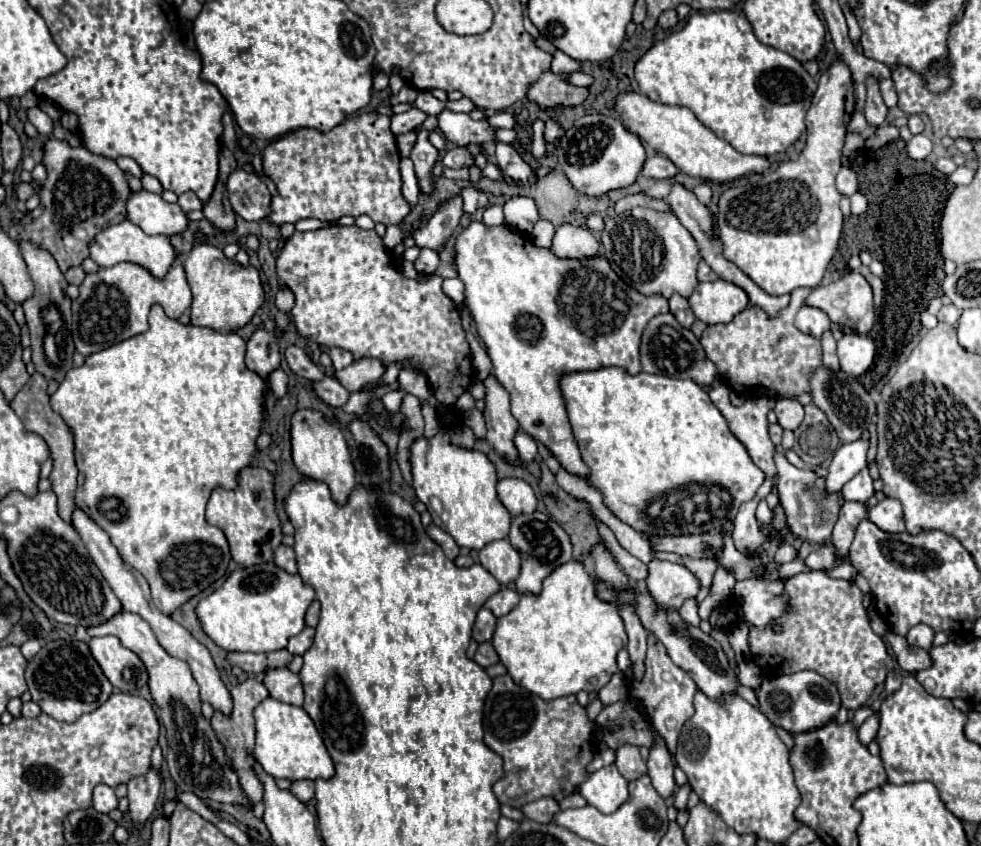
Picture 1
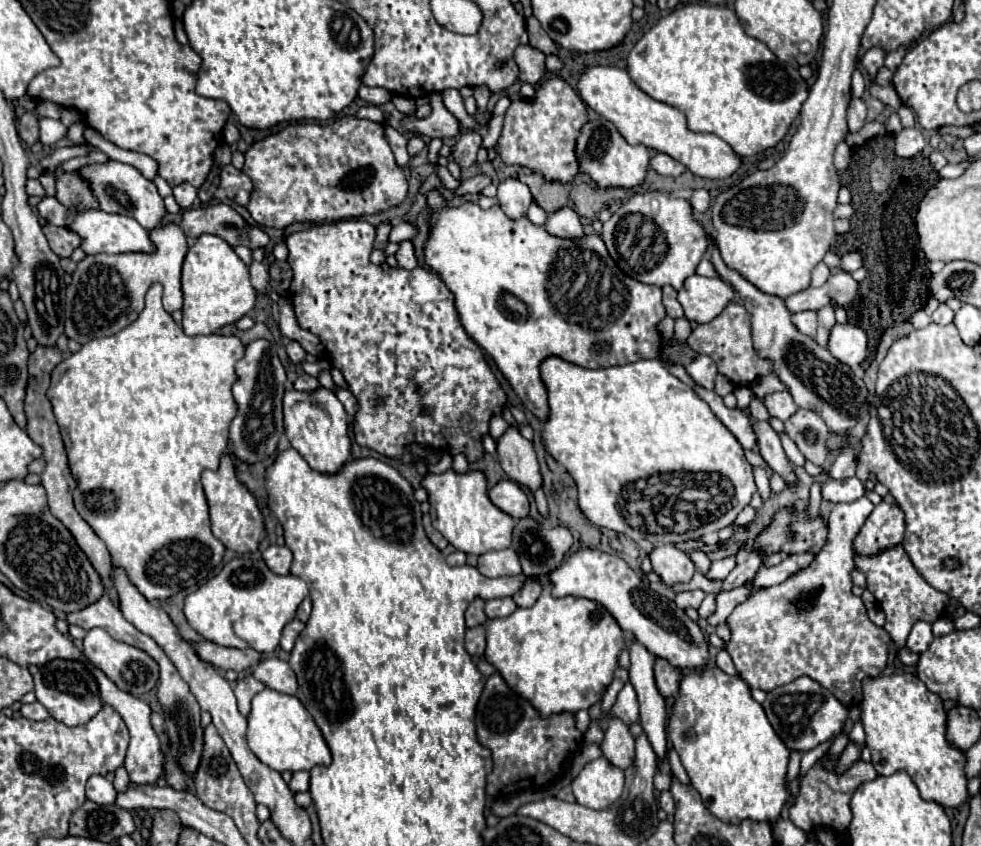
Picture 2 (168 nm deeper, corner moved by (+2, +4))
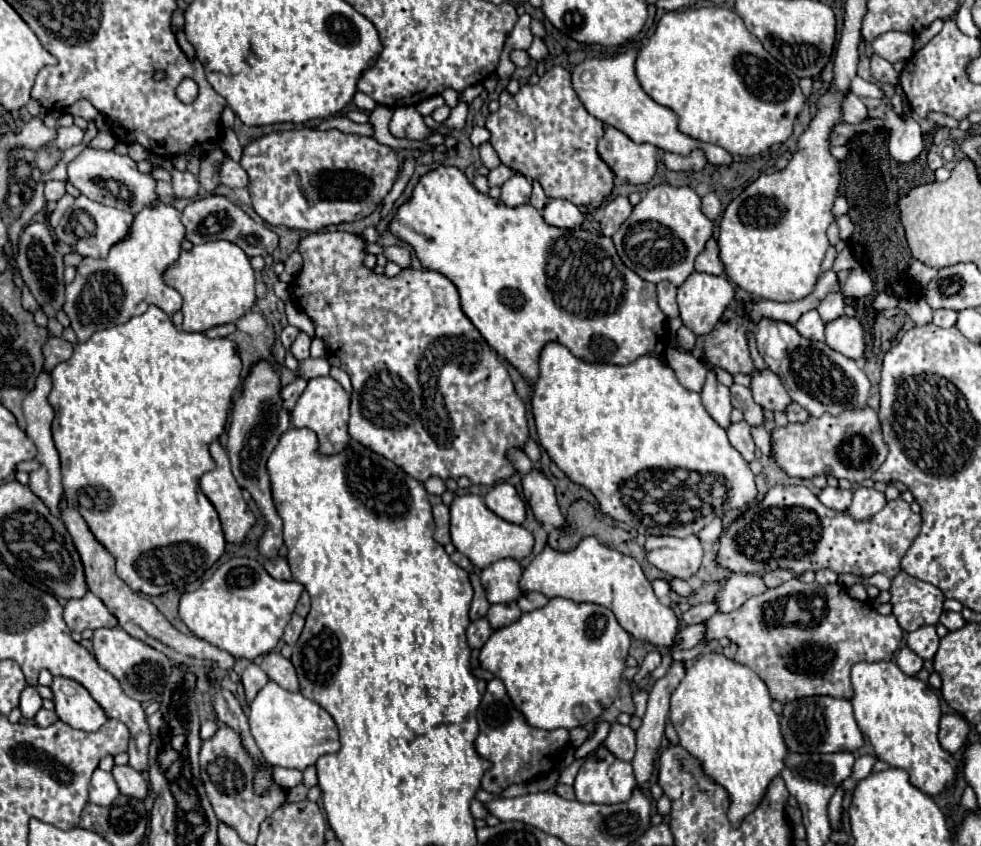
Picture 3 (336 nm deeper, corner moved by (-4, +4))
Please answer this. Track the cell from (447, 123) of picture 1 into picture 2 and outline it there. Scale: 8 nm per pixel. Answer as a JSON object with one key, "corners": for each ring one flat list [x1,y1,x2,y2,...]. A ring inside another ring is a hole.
{"corners":[[434,94,434,110,428,118,420,120,416,116,404,116,400,124,406,132,428,138,446,138,458,134,458,120,444,108,440,94]]}

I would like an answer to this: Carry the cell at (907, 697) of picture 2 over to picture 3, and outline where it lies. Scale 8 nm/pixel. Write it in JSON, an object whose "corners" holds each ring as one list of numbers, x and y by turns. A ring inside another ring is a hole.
{"corners":[[858,662,852,666,854,718,874,746,878,760,904,768,910,784,928,796,938,796,956,786,956,760,938,742,942,706,930,684,904,674,894,662]]}

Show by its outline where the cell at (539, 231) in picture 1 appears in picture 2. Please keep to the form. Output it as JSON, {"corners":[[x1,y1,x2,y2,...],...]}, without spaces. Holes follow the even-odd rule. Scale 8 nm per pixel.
{"corners":[[532,202,530,204,530,208,528,208,528,214,526,214,534,224,538,224,538,226,542,226,544,222,546,222,546,218,548,218,548,214,536,204,536,202]]}

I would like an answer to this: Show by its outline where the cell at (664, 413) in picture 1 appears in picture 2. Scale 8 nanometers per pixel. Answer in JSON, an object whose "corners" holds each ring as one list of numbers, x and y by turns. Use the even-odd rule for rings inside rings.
{"corners":[[548,356,540,364,540,378,546,386,548,392,548,418,542,428,542,444,544,448,552,454,552,458,562,464,568,474,574,478,578,486,578,504,582,514,596,526,600,528,610,528,616,532,626,534,634,542,648,540,654,546,656,544,678,544,678,542,688,542,694,538,700,538,708,532,720,530,728,524,734,522,736,514,750,504,752,494,756,492,754,476,752,476,752,466,744,458,744,450,740,442,734,438,734,434,712,414,710,406,700,400,690,386,680,382,676,376,668,372,668,368,660,360,640,360,634,364,626,366,612,366,612,368,598,368,598,370,588,370,576,364,570,364,558,356]]}

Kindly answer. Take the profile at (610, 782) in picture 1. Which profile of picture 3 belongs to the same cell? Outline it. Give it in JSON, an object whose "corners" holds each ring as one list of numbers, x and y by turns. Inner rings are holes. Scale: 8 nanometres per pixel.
{"corners":[[604,746,588,758,576,774,576,800,594,804,618,804,630,798,636,780,632,764,618,760]]}

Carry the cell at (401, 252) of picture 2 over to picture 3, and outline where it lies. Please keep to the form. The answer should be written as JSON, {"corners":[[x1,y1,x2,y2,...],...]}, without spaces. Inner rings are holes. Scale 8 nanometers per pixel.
{"corners":[[390,246,384,250,386,258,390,262,396,262,400,268,408,268,410,266,410,250,404,246]]}

